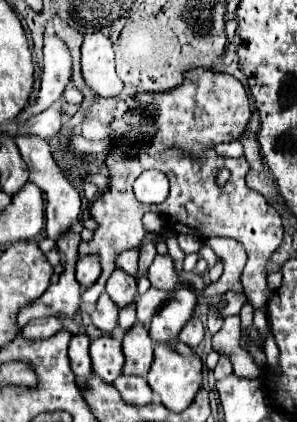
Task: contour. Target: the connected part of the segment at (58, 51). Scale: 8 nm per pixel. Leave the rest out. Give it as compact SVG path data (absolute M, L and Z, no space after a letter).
M45 32L43 54L45 54L45 66L43 66L39 98L37 102L33 102L33 106L27 106L25 112L17 116L17 122L25 122L27 118L47 110L53 102L57 102L63 96L63 90L71 82L73 58L67 50L67 44L55 34Z

